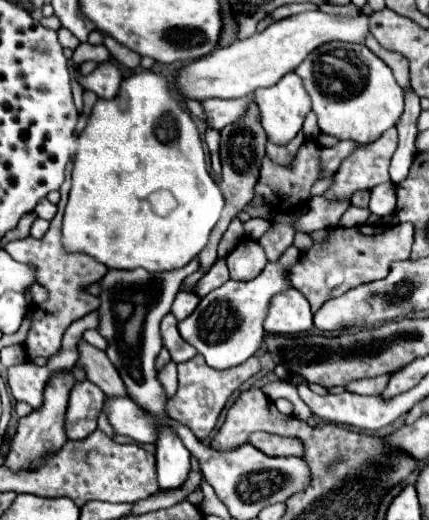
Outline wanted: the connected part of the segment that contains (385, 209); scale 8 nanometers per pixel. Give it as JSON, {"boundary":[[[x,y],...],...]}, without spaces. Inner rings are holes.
{"boundary":[[[385,182],[370,190],[370,212],[376,216],[390,216],[394,214],[394,204],[396,204],[395,185],[392,182]]]}

